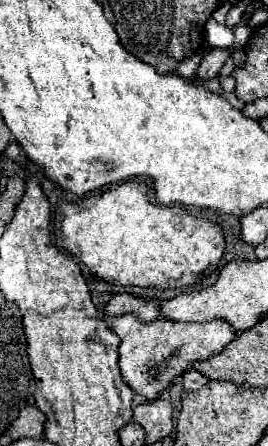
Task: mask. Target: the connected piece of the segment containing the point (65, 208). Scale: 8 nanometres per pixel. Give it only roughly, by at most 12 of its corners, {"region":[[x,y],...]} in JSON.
{"region":[[143,180],[61,202],[67,252],[109,284],[195,284],[221,226]]}

